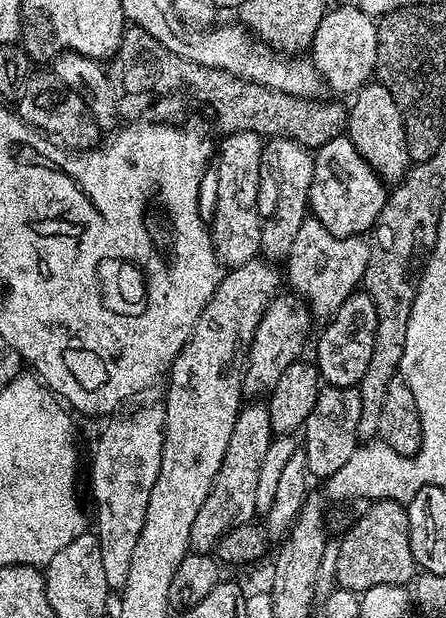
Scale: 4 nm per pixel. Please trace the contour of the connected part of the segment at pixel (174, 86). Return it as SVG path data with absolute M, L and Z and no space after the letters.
M131 29L124 30L121 45L109 60L107 76L111 78L119 114L127 121L140 123L179 121L182 120L179 118L186 113L187 106L195 107L200 103L201 106L211 110L216 125L221 129L220 132L232 135L238 131L252 131L255 135L267 139L292 139L305 148L318 149L324 147L333 137L344 134L349 118L348 108L342 107L339 103L298 99L289 93L281 93L257 85L250 79L238 79L236 75L230 75L216 67L202 67L196 63L190 63L185 57L165 49L165 45L161 45L161 41L142 33L136 33Z

